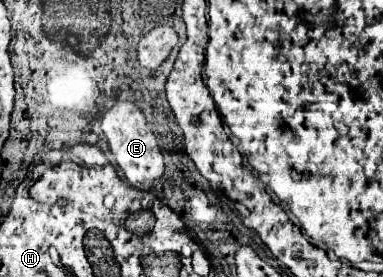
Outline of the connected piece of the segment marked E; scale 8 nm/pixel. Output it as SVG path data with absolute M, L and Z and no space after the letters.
M123 100L117 102L113 108L109 108L101 120L103 134L107 136L107 144L123 170L127 182L133 186L137 182L153 182L155 178L161 178L165 172L165 162L163 162L163 150L157 144L157 136L151 132L147 126L147 120L143 112L137 108L137 104Z

